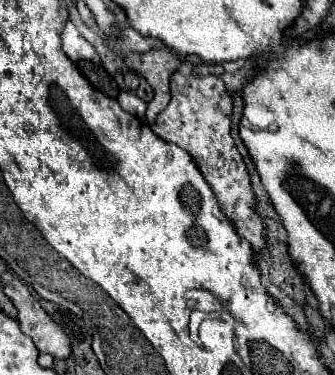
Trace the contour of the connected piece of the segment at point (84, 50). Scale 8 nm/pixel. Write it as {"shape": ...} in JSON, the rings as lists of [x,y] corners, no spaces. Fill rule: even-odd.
{"shape":[[[67,22],[61,34],[61,42],[63,42],[63,52],[73,60],[91,60],[91,62],[99,62],[99,54],[95,52],[95,48],[79,34],[79,30],[75,28],[73,22]]]}

